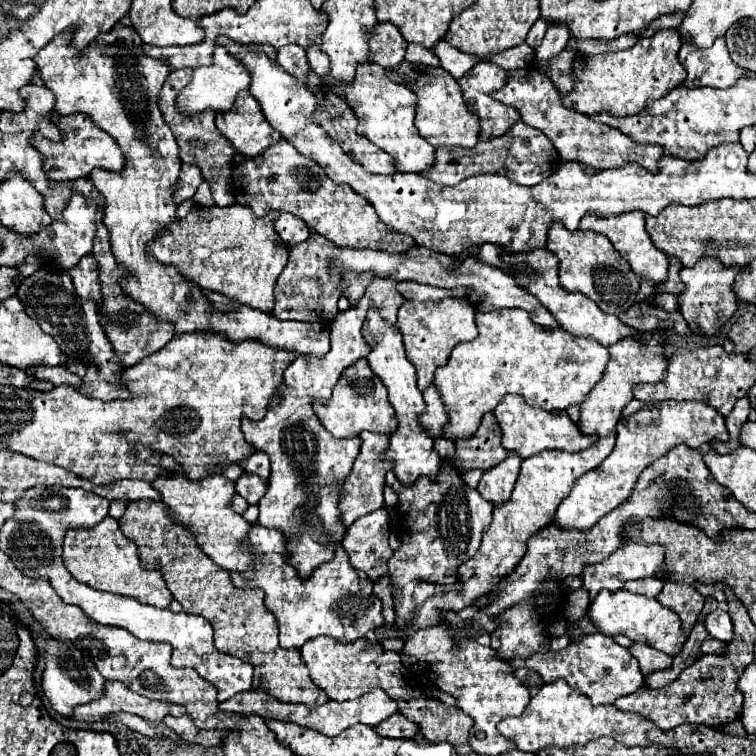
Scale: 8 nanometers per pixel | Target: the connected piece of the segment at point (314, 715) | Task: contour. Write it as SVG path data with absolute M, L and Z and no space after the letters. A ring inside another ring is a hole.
M375 688L355 700L345 700L345 702L337 702L337 700L329 700L321 706L305 706L305 704L283 704L279 700L269 698L267 700L267 708L257 708L255 706L255 714L263 716L263 718L275 718L275 720L283 720L283 722L295 722L299 726L307 726L313 728L325 736L337 736L343 730L347 730L353 724L367 724L367 726L377 726L383 720L387 720L391 714L395 714L399 708L395 704L393 698L387 696L387 692L383 692L381 688Z

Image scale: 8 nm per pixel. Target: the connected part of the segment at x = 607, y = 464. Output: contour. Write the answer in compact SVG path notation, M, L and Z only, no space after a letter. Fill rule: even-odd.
M667 400L657 406L661 406L661 410L639 410L619 420L619 436L613 452L599 464L599 468L593 468L593 472L585 472L575 480L571 494L559 504L555 518L551 518L551 526L561 530L587 530L595 526L599 518L627 500L641 470L667 454L675 444L685 442L691 448L699 448L703 442L711 442L713 438L727 440L729 436L723 416L709 404Z

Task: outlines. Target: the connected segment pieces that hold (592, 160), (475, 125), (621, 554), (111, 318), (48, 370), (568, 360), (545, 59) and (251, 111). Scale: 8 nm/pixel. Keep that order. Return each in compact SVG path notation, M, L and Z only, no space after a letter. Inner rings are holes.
M529 68L511 70L505 88L497 90L493 96L495 96L495 100L517 108L521 112L521 120L525 124L541 130L553 142L553 146L557 148L557 152L563 160L579 160L597 170L621 168L625 164L639 164L653 174L659 172L657 162L663 156L663 148L659 148L657 144L639 144L617 128L595 122L587 114L563 108L559 104L559 94L557 94L553 82L537 70L529 70Z
M401 62L399 68L389 68L387 74L391 80L399 82L401 78L411 80L411 90L417 94L417 114L415 114L415 126L419 134L429 140L433 146L463 146L471 148L479 140L479 118L467 110L461 88L457 80L445 72L443 68L425 68L423 64L409 64Z
M625 542L621 548L617 548L611 556L607 556L599 564L587 564L583 570L583 586L589 590L591 600L597 596L599 590L607 588L609 592L621 590L627 580L643 578L643 576L667 576L667 570L663 570L665 564L665 548L661 544L643 544L643 542Z
M97 216L97 228L99 230L97 230L97 236L95 236L95 242L93 242L93 256L95 256L97 264L99 264L99 284L101 284L99 316L101 316L101 326L105 330L107 340L115 348L115 356L119 356L119 362L123 364L123 368L131 368L133 364L137 364L145 356L161 350L173 338L173 326L157 320L149 312L145 312L145 308L141 304L129 300L121 292L119 278L123 276L125 270L115 262L115 258L111 254L109 232L101 222L101 216Z
M37 364L33 376L39 378L39 380L49 380L53 384L71 384L75 388L81 384L81 378L71 374L65 366L43 366L43 364Z
M497 308L491 312L475 312L475 322L479 334L471 342L457 344L445 366L435 370L435 386L439 388L443 402L449 410L449 426L445 438L457 440L471 436L479 428L479 422L485 412L495 410L505 394L521 394L527 404L539 406L545 410L565 410L567 406L579 406L585 394L601 380L603 368L607 366L609 352L605 346L591 338L575 338L565 330L545 330L533 324L531 316L521 308Z
M549 24L547 34L543 44L535 50L535 58L537 58L537 66L545 68L549 64L549 60L553 60L555 56L559 56L569 40L569 32L567 26L559 26L559 24Z
M243 90L229 112L217 114L217 130L247 158L261 156L281 140L281 134L265 120L257 100Z

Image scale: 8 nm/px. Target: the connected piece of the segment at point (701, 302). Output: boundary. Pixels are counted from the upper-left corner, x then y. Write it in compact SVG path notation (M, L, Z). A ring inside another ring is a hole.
M707 256L699 258L699 262L693 268L681 268L679 276L685 284L685 290L679 294L679 306L681 314L691 326L691 330L697 330L701 334L715 334L737 310L737 298L733 294L733 280L735 274L742 272L739 266L723 268L719 260Z

